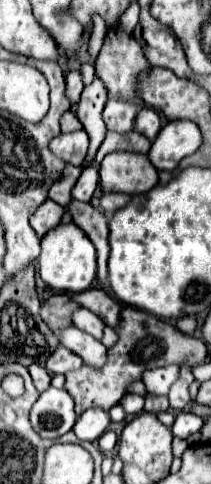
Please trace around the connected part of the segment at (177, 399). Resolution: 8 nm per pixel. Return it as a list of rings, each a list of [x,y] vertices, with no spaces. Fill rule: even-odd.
[[[184,364],[180,368],[180,378],[176,380],[176,384],[172,386],[172,390],[168,392],[170,398],[170,408],[174,410],[184,410],[192,400],[190,400],[190,384],[192,384],[194,376],[192,376],[192,368],[188,364]]]

